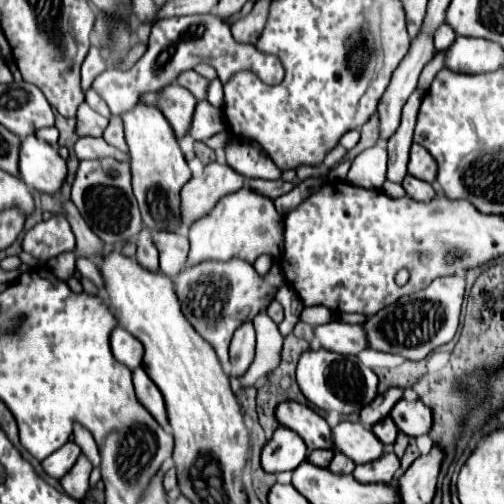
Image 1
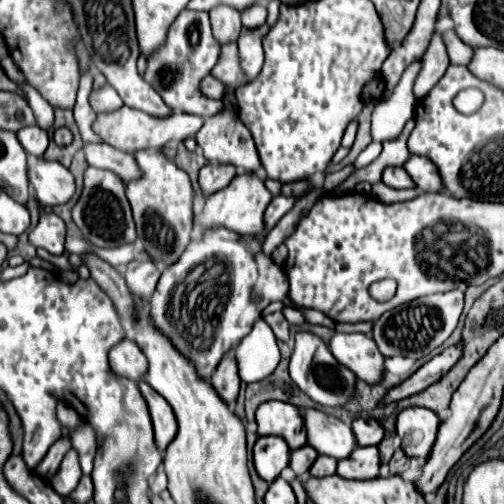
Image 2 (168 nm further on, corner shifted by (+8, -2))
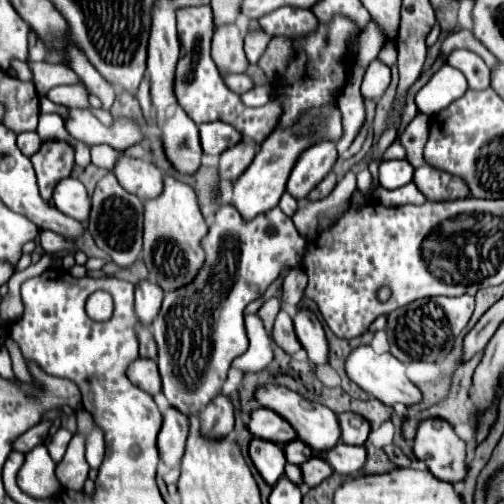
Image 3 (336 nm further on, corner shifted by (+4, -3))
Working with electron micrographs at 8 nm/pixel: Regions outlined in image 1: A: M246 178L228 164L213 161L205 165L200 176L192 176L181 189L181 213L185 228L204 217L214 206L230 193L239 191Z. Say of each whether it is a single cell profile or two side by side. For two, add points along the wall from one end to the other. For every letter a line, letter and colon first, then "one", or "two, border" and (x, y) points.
A: one

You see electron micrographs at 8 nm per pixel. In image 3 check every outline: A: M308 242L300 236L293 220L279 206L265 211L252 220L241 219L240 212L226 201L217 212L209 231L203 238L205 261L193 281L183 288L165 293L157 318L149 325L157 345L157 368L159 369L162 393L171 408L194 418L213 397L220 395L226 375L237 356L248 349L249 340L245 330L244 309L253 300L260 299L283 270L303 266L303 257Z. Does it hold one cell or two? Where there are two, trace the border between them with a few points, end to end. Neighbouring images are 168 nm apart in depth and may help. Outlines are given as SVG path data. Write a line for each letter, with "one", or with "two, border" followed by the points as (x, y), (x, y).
A: one

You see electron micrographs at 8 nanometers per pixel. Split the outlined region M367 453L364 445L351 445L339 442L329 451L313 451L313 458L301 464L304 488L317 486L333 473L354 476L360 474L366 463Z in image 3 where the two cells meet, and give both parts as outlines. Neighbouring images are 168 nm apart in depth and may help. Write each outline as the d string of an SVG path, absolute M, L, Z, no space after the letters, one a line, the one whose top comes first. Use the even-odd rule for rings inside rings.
M339 442L329 451L313 451L313 457L328 461L333 473L354 476L360 474L366 463L367 453L364 445L351 445Z
M313 457L304 461L301 464L300 470L302 470L302 482L304 488L309 489L313 486L317 486L323 480L327 480L331 474L333 474L332 467L328 461L322 460L320 457Z

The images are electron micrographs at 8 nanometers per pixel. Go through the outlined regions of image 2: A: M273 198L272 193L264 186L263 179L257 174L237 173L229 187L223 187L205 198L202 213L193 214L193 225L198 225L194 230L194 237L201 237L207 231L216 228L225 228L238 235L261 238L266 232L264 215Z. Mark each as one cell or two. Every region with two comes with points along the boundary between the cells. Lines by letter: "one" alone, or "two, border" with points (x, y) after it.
A: one

